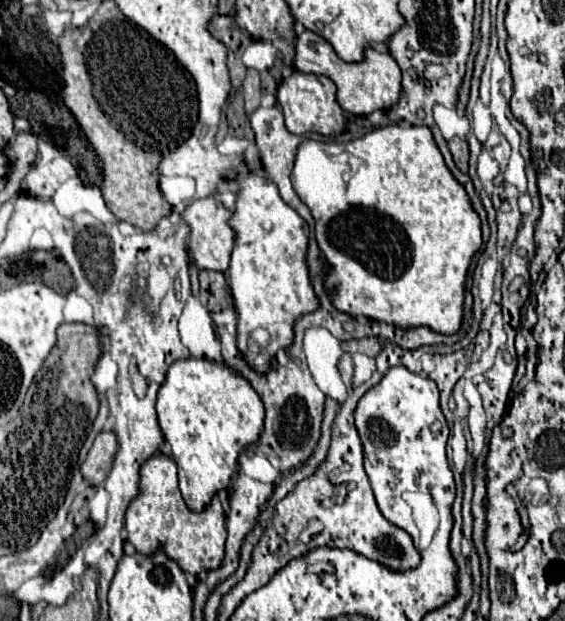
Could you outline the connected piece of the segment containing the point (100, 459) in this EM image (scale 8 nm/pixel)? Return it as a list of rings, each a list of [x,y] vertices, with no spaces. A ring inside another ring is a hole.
[[[101,431],[97,437],[95,437],[95,443],[87,455],[87,461],[83,463],[81,467],[81,473],[83,477],[91,483],[91,485],[99,485],[105,481],[111,465],[113,465],[113,459],[115,459],[115,453],[117,453],[119,445],[117,445],[117,435],[113,431]]]

